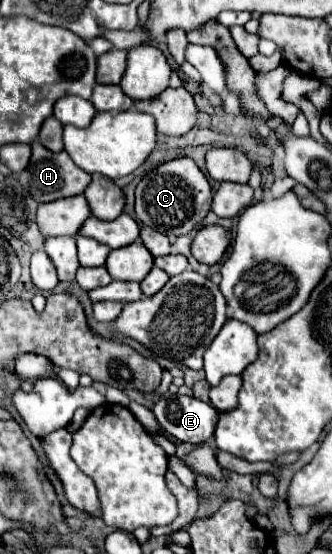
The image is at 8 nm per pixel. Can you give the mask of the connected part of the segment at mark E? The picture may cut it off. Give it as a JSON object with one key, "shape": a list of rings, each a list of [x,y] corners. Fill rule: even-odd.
{"shape":[[[161,396],[153,404],[153,414],[159,424],[179,442],[203,444],[207,442],[217,426],[219,412],[191,396]]]}

